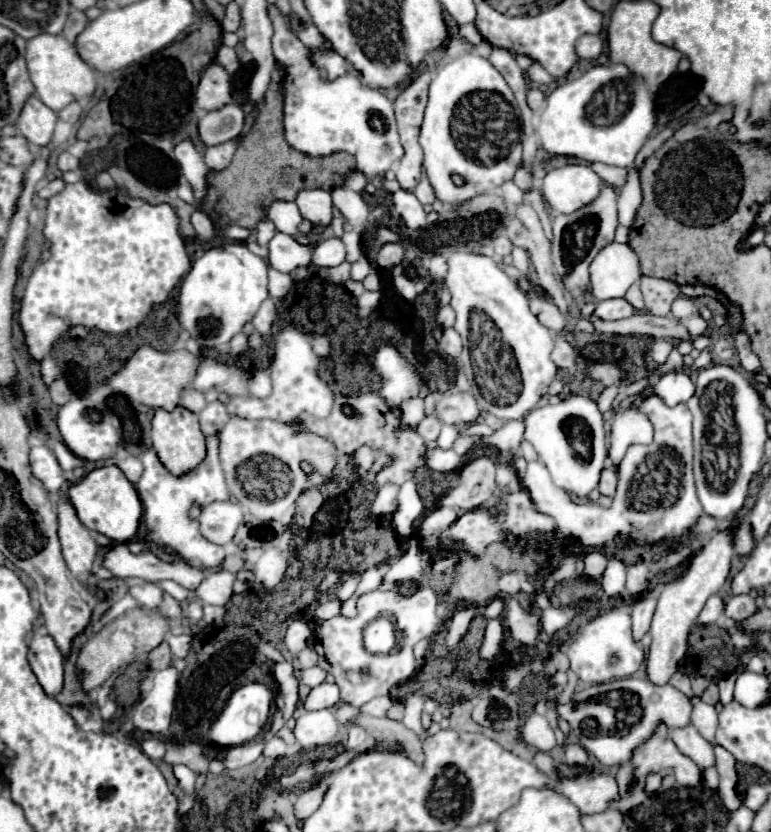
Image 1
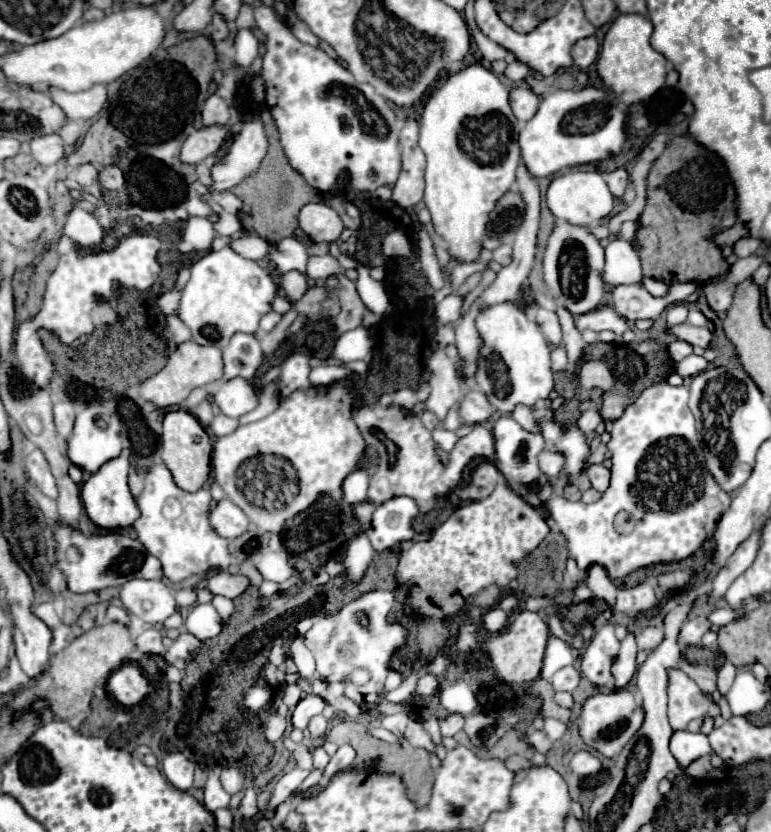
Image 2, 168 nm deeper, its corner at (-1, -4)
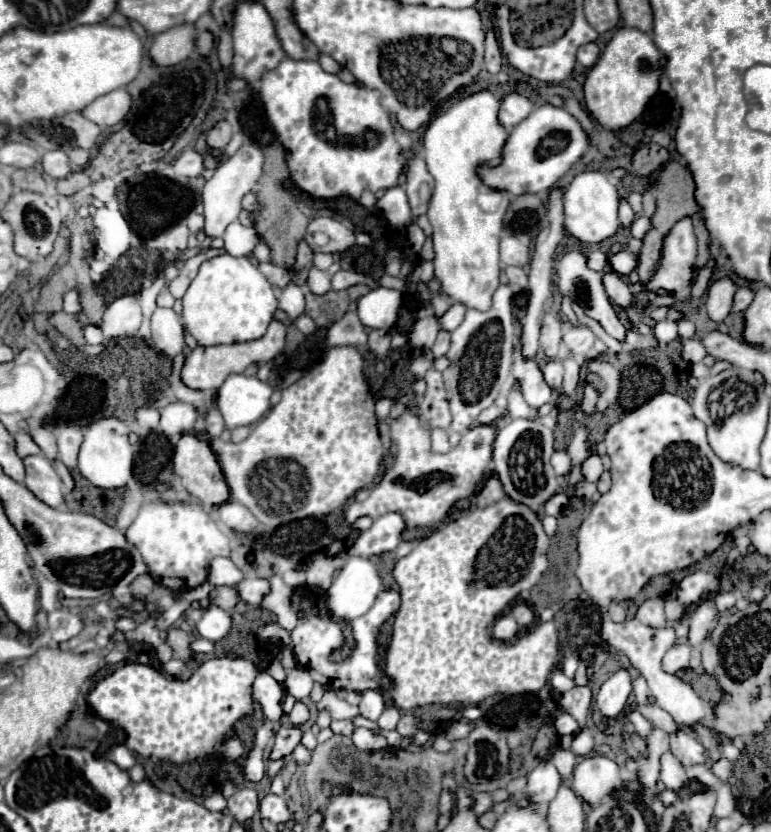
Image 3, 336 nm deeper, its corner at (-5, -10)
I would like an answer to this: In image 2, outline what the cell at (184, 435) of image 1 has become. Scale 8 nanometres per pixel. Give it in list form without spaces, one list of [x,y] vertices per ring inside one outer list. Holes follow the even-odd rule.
[[[175,410],[169,412],[163,420],[163,460],[167,468],[173,474],[173,480],[179,488],[187,492],[197,492],[205,486],[209,478],[209,462],[211,462],[211,442],[203,426],[185,410]]]

